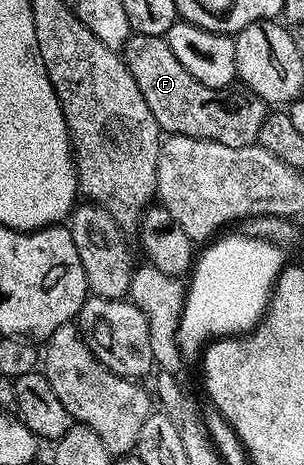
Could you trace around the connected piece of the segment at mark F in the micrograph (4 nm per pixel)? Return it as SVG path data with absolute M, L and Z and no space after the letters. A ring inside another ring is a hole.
M141 33L129 36L122 50L122 56L130 75L134 75L134 83L138 83L138 91L142 91L142 99L146 99L146 107L150 107L150 115L154 115L154 119L160 124L165 134L192 136L199 140L216 140L227 147L242 148L257 144L262 123L270 112L269 106L258 95L249 93L240 87L211 89L198 83L198 79L194 79L190 71L186 71L182 63L178 63L178 59L174 59L174 51L170 51L164 37L142 35Z

